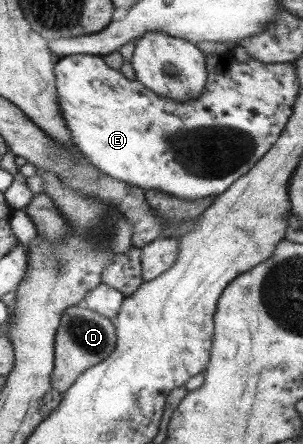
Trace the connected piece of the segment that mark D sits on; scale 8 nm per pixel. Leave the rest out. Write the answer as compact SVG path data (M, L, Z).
M74 305L62 312L53 344L53 369L50 377L52 390L62 395L83 370L97 365L108 357L115 347L114 322L95 314L83 305Z

